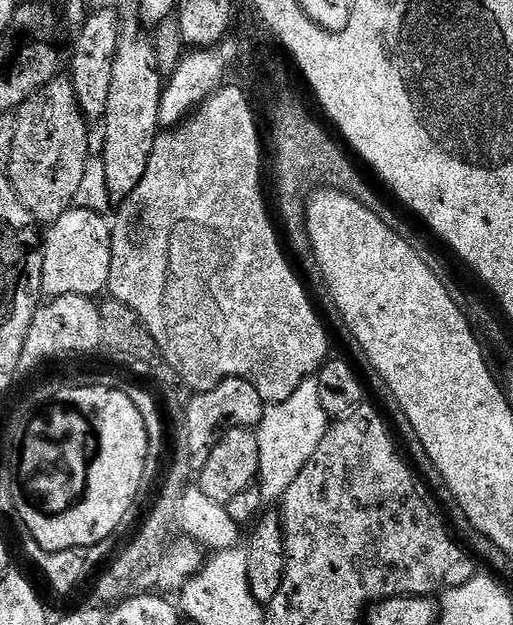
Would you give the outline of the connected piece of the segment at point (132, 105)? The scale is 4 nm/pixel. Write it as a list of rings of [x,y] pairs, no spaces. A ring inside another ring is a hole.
[[[137,21],[125,23],[118,40],[118,51],[114,56],[112,64],[112,82],[108,88],[108,102],[104,123],[106,127],[102,130],[102,150],[100,157],[104,162],[105,175],[107,176],[107,188],[111,199],[125,200],[140,184],[144,174],[144,168],[148,166],[150,153],[158,139],[160,127],[158,124],[158,112],[160,110],[160,96],[164,85],[164,74],[158,71],[158,54],[154,46],[138,31]]]

